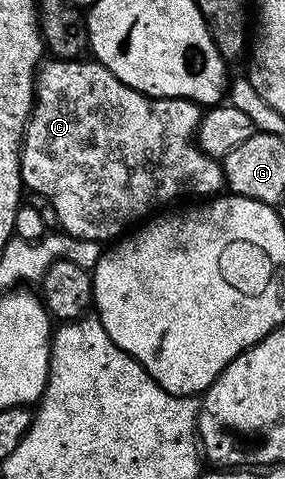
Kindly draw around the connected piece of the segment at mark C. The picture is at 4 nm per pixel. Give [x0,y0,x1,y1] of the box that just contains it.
[21,60,226,244]

